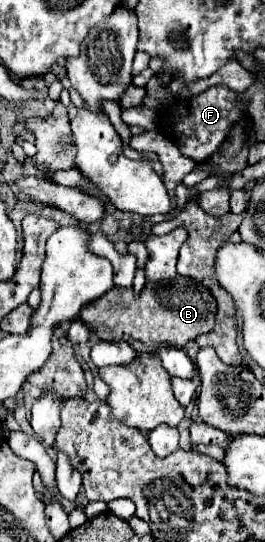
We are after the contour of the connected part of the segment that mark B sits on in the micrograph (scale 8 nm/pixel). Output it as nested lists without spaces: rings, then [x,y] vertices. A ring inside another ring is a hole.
[[[176,276],[170,282],[146,284],[140,296],[136,296],[132,288],[114,286],[112,292],[106,292],[100,300],[84,306],[80,318],[100,340],[128,342],[138,354],[144,354],[156,352],[160,344],[184,348],[190,340],[196,340],[196,336],[212,332],[216,300],[204,284],[186,276]]]

